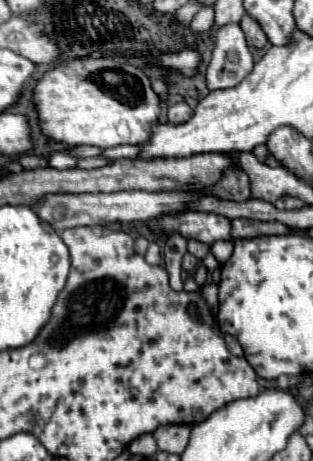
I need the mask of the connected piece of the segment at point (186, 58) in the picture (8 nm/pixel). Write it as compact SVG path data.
M185 48L185 50L181 50L181 52L173 52L173 54L165 52L165 54L161 54L161 56L159 56L159 62L161 62L161 66L165 66L165 68L177 68L179 72L191 76L191 74L197 70L197 66L199 66L201 56L199 56L199 52Z

